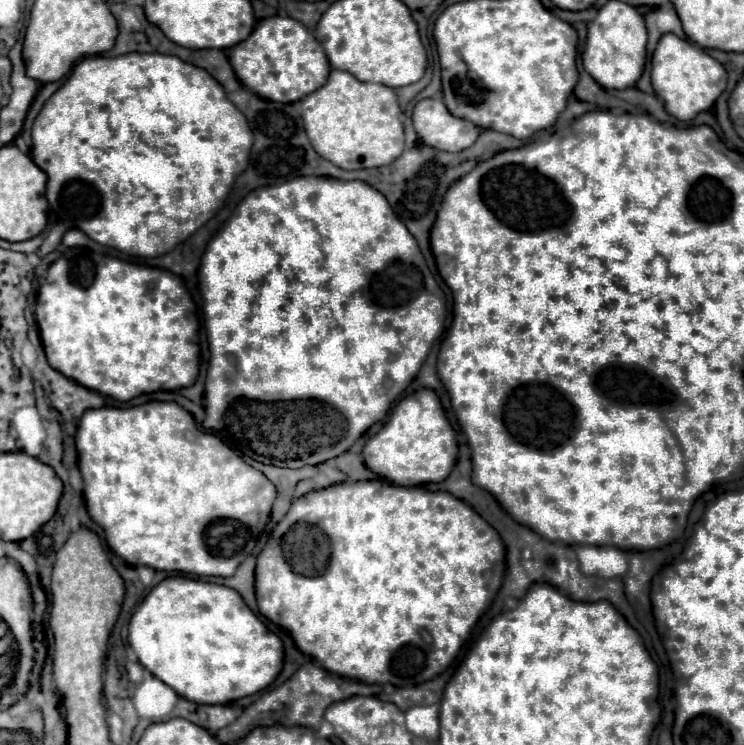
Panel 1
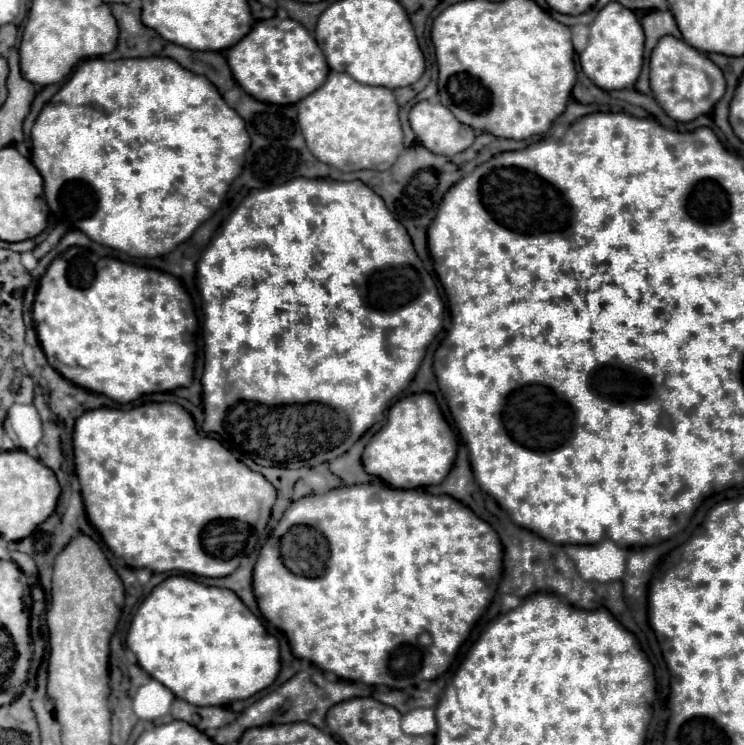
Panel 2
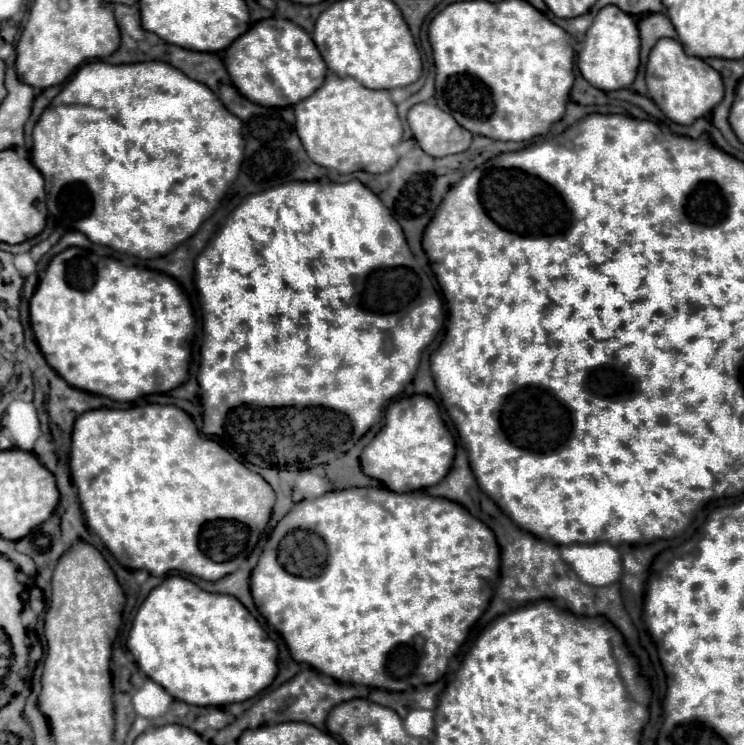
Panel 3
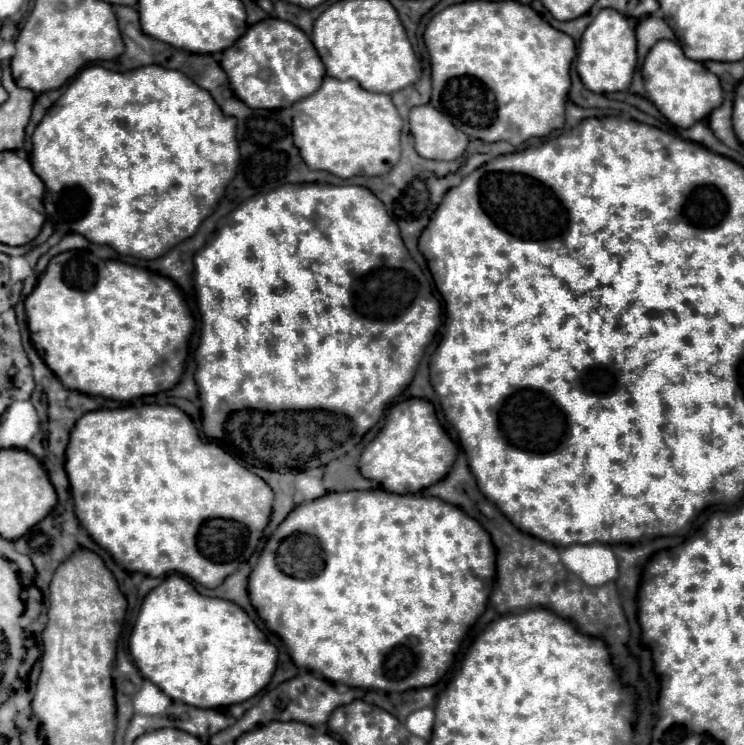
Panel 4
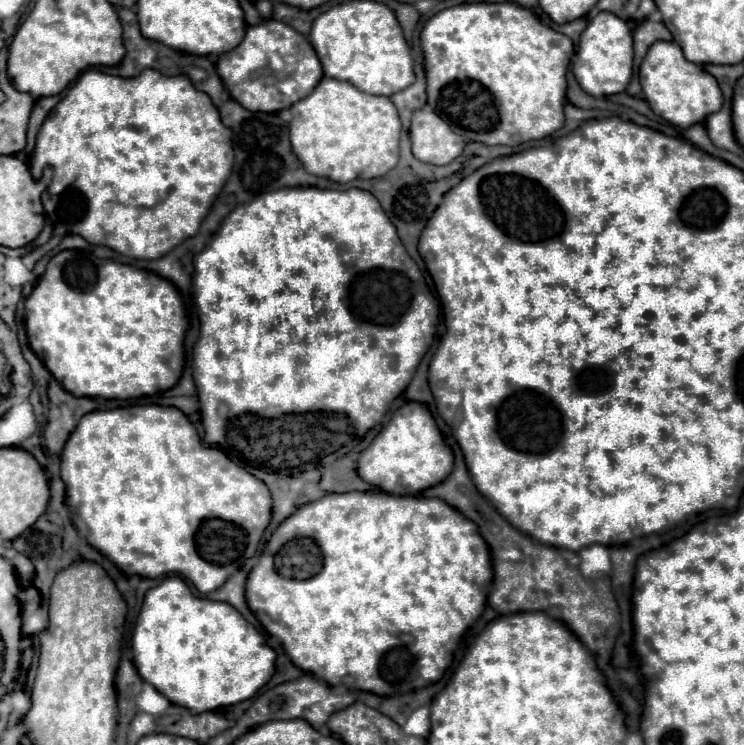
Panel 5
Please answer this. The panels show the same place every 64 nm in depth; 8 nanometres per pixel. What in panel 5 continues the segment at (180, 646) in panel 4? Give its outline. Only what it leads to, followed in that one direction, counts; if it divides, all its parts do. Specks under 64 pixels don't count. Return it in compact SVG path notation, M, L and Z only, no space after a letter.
M168 576L160 586L152 588L146 592L146 598L144 598L144 604L142 604L142 610L138 614L138 620L136 620L136 628L134 628L134 634L132 634L132 654L134 654L134 666L138 670L138 674L150 682L158 692L162 692L170 702L178 704L178 706L184 706L184 708L190 708L192 712L206 712L206 710L216 710L216 708L222 708L222 706L232 706L232 704L238 704L242 700L248 700L252 698L274 674L274 660L276 660L276 652L266 644L264 636L234 608L230 606L228 602L216 602L216 600L206 600L206 598L198 598L192 594L190 586L180 578L180 576Z

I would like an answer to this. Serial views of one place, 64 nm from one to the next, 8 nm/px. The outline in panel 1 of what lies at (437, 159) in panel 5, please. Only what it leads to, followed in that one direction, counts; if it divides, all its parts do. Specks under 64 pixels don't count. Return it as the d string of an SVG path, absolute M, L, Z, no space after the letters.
M442 98L420 100L414 108L412 120L424 144L446 152L460 152L470 148L480 134L476 124L450 114Z

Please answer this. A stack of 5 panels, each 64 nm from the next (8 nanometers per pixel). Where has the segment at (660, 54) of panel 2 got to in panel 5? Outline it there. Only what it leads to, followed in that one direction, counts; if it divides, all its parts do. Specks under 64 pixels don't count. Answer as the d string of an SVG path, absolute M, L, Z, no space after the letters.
M660 40L652 44L644 58L644 64L640 64L640 84L650 108L680 128L690 128L692 124L706 120L708 114L718 112L722 106L722 92L716 78L708 74L700 64L688 62L676 42Z

